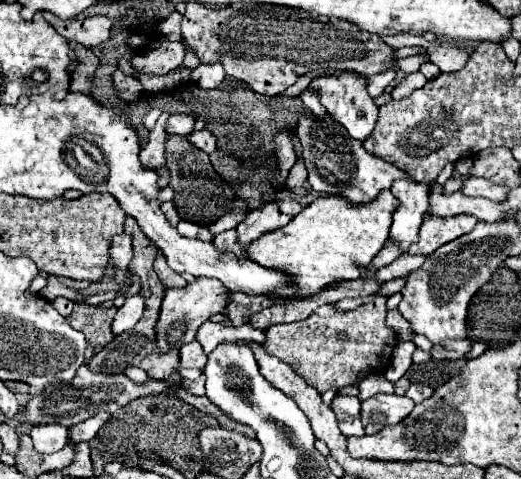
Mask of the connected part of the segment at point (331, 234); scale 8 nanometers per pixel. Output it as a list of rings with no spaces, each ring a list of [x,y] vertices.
[[[383,189],[373,201],[359,205],[337,195],[317,197],[289,225],[261,235],[253,247],[249,247],[249,259],[295,277],[297,289],[281,289],[281,293],[269,293],[271,297],[315,295],[335,281],[359,279],[359,269],[367,267],[389,239],[389,227],[397,207],[397,197],[393,197],[389,189]]]

